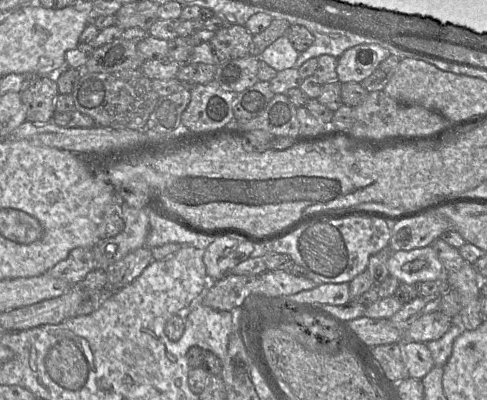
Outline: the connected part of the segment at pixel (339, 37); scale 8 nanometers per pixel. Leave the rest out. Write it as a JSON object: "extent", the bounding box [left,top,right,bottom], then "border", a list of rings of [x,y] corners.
{"extent":[285,16,380,69],"border":[[[285,16],[285,20],[292,22],[293,25],[304,26],[314,36],[314,41],[311,46],[299,54],[294,65],[296,69],[299,69],[307,60],[318,58],[321,55],[330,55],[338,59],[347,49],[357,45],[376,44],[380,46],[380,40],[329,28],[306,19],[303,19],[303,22]]]}

